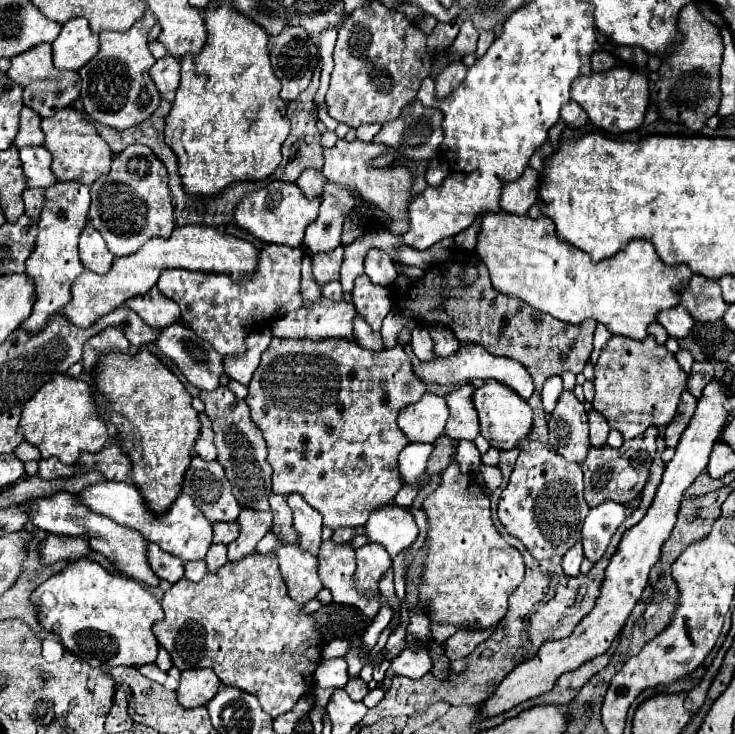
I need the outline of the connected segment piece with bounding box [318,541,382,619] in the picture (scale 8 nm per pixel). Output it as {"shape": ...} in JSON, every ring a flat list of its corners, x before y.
{"shape":[[324,541,320,545,318,553,318,563,320,563,320,579,324,587,332,591,332,597,336,603,344,605,354,605,358,607,366,617,374,619,382,595,376,591,376,595,368,597,358,593,354,585,354,571,356,571,356,553,350,543,334,543,334,541]]}

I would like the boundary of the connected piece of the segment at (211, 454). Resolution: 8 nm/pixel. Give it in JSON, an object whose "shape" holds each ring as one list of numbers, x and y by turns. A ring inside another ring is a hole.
{"shape":[[200,413,200,423,202,423,202,431,200,431,200,437,198,437,196,445,194,445,194,453,198,457,202,457,204,461,214,461,216,459,216,447,214,447,212,423,204,413]]}

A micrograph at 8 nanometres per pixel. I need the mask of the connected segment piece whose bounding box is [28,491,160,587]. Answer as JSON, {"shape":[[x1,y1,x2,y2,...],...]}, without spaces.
{"shape":[[66,491,56,493,52,497,34,499,28,507,30,507,30,521,36,527,40,527,48,533,56,533,56,535,86,535,90,547,94,551,100,551,124,577,136,579,150,587,160,585,160,577,148,565,148,557,146,557,148,541,138,531,122,527,104,515,96,515,96,513,88,511,86,507,80,507,80,503,76,503,76,497]]}

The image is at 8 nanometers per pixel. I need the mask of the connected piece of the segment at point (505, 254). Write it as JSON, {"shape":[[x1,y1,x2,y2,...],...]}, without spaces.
{"shape":[[506,211,486,213,482,217,482,231,478,235,476,253,490,269,492,285,496,291,508,297,518,297,526,301,528,305,532,305,534,309,548,313,566,323,582,323,584,319,596,319,598,323,606,325,610,333,624,335,636,341,646,339,644,337,648,335,646,329,648,325,658,321,660,311,678,305,680,291,688,285,688,279,692,279,694,275,690,267,686,265,662,263,654,251,654,245,646,239,632,239,616,255,594,263,588,253,576,249,570,243,560,241,556,237,554,223,548,217,542,215,538,219,530,219,528,215,520,217,520,215,512,215]]}

